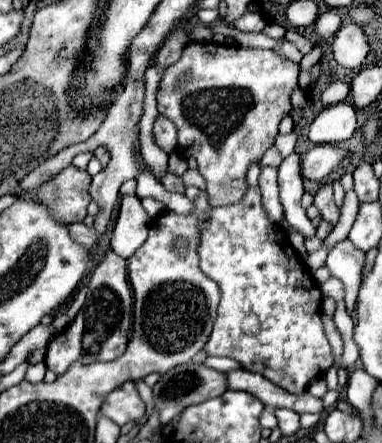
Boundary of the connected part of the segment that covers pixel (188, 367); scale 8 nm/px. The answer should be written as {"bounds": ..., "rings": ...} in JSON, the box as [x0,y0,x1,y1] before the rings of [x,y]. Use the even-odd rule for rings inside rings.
{"bounds":[153,363,227,425],"rings":[[[183,363],[177,365],[173,369],[169,369],[165,375],[161,375],[161,379],[155,383],[153,387],[153,395],[155,395],[155,409],[161,411],[161,421],[163,425],[171,423],[177,415],[181,415],[181,411],[189,405],[197,405],[203,403],[207,399],[219,397],[227,391],[227,375],[215,369],[209,369],[203,363]]]}

